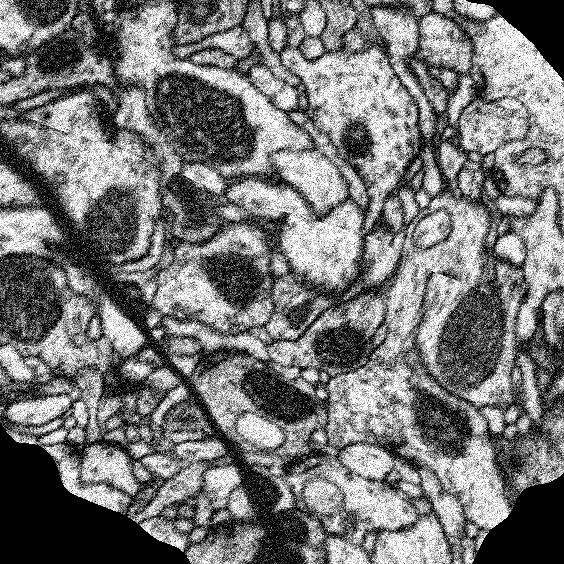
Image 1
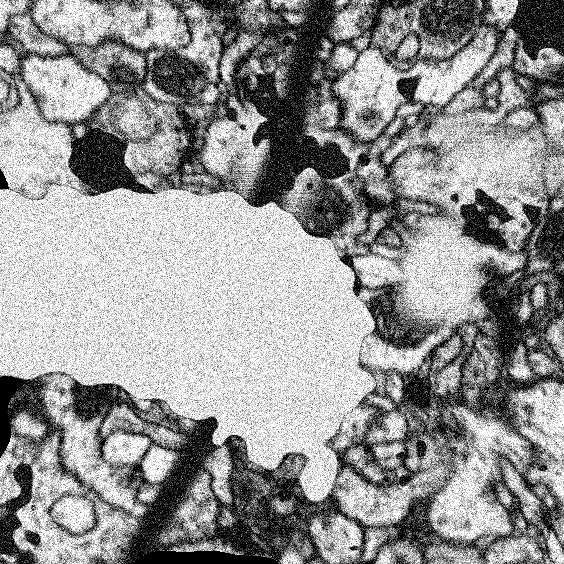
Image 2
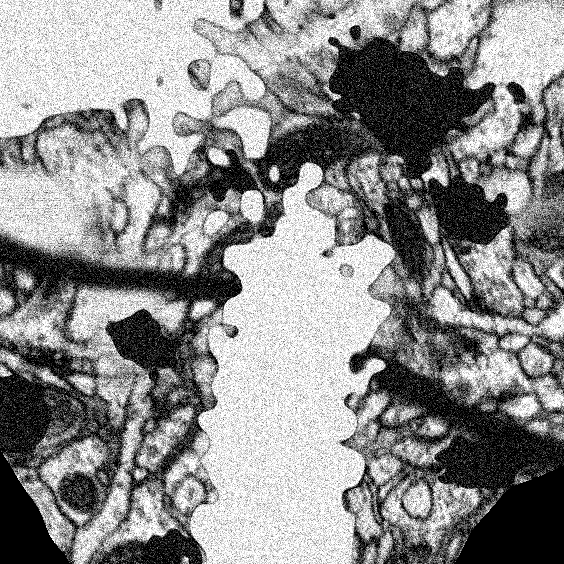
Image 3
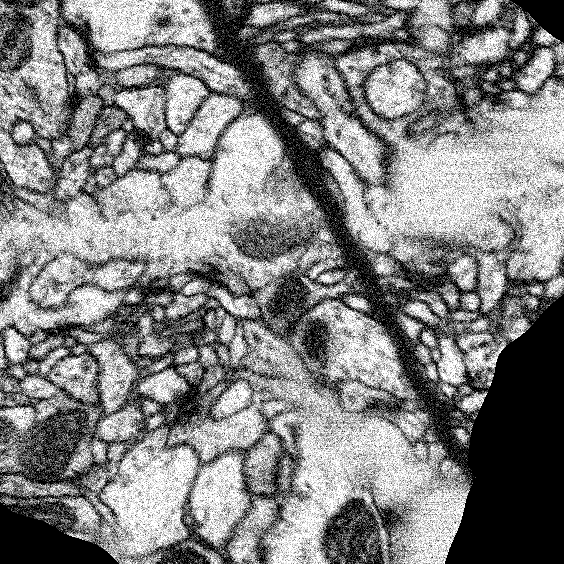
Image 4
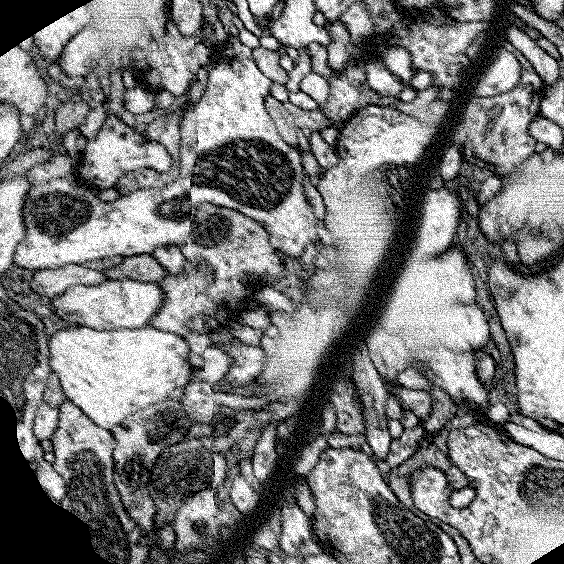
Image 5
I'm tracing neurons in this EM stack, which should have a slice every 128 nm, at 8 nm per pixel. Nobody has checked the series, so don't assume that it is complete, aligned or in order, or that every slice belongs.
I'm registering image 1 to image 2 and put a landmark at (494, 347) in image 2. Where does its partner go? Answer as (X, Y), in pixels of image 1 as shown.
(156, 17)

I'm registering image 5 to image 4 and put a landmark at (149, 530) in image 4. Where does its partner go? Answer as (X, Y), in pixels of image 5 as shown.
(62, 367)

